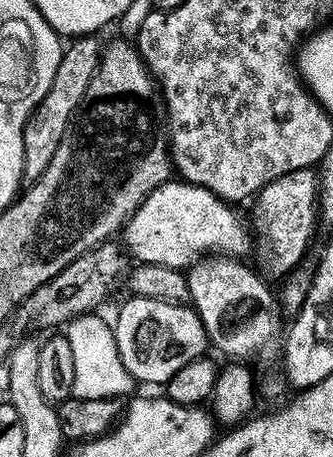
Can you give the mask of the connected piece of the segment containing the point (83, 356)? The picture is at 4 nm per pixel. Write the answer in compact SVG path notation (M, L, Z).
M98 313L76 315L65 324L64 334L71 343L72 356L75 361L73 398L113 400L113 395L129 396L136 387L136 381L124 369L118 346L114 340L114 328Z

